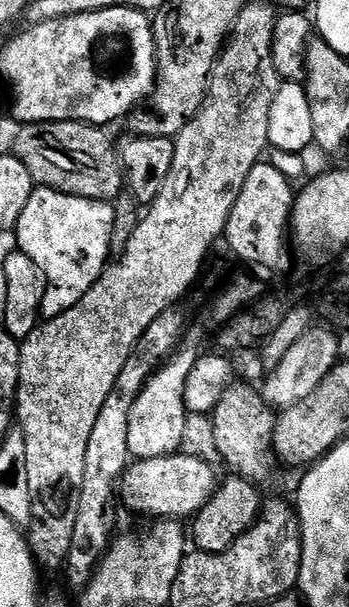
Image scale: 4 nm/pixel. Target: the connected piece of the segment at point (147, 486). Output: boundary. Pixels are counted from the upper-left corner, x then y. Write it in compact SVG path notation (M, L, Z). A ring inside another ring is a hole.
M162 456L148 460L130 461L117 485L117 496L127 508L135 512L148 512L151 518L194 518L209 502L209 498L216 490L215 468L207 460L199 456Z

